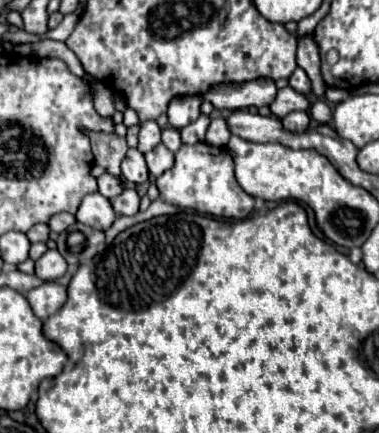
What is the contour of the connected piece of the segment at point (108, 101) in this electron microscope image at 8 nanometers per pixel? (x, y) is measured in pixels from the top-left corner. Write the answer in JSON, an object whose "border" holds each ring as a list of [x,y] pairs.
{"border":[[[101,82],[95,84],[95,110],[97,114],[101,114],[101,118],[111,118],[115,114],[115,108],[113,108],[113,94],[109,88],[105,88]]]}

